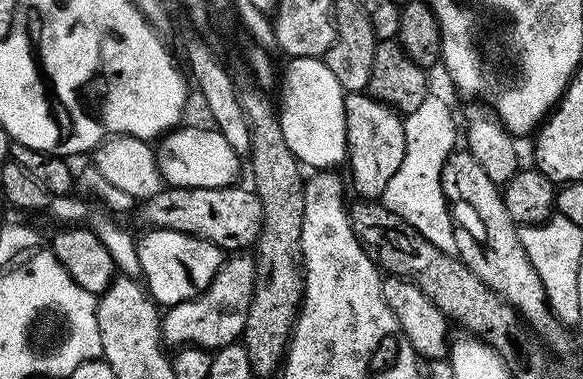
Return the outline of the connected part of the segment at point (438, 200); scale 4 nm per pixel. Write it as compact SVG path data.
M434 93L427 94L424 105L416 113L405 116L406 152L396 177L386 187L384 206L396 213L412 229L416 229L436 249L451 253L458 250L458 233L450 214L447 192L442 181L442 166L450 152L455 150L454 119L450 116L450 107Z

